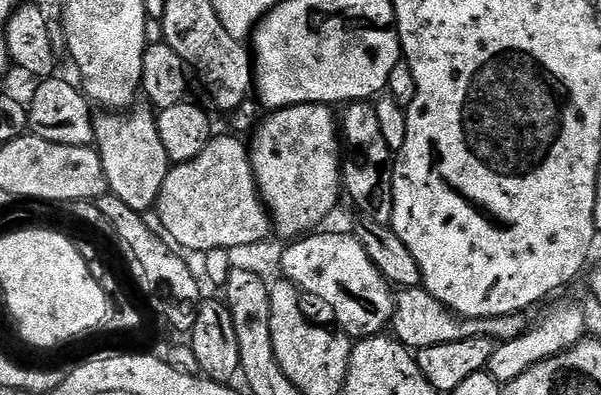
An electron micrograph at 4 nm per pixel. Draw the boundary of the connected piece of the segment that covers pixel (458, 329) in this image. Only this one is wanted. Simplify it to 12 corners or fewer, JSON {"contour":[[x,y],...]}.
{"contour":[[424,286],[395,295],[391,331],[416,353],[527,329],[524,314],[462,319]]}

